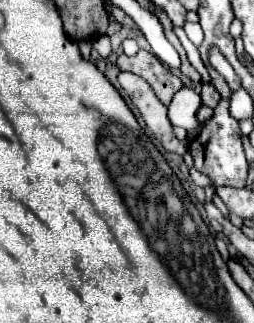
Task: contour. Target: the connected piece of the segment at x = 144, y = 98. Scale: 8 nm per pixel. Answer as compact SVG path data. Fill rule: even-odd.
M121 72L119 84L129 94L133 104L139 108L147 128L163 144L163 148L167 152L175 152L175 154L183 156L187 152L187 142L181 142L175 138L173 126L167 118L167 108L159 102L159 98L151 90L151 86L141 76L135 76L131 72Z

